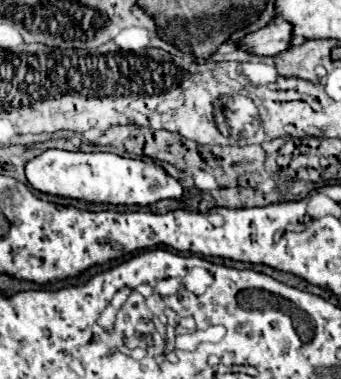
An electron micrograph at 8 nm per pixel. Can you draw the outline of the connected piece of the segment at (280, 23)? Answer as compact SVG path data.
M276 17L268 27L246 35L240 41L240 47L246 47L252 53L258 55L278 55L290 49L292 41L292 23L284 21L282 17Z

